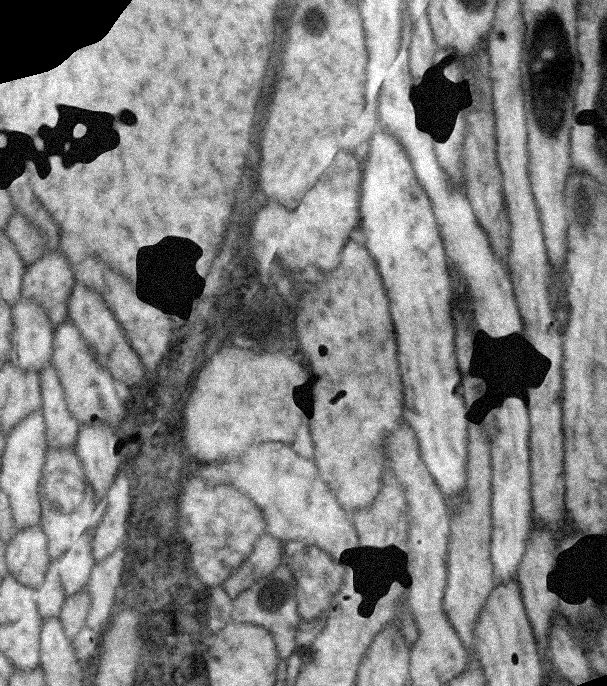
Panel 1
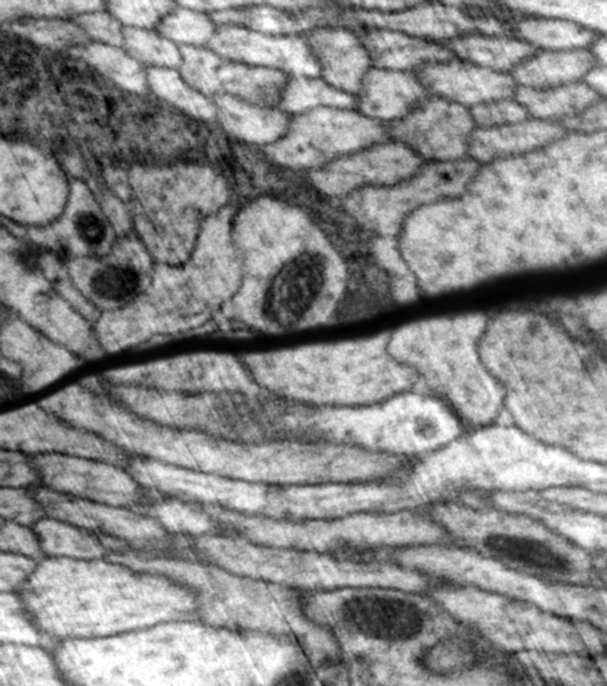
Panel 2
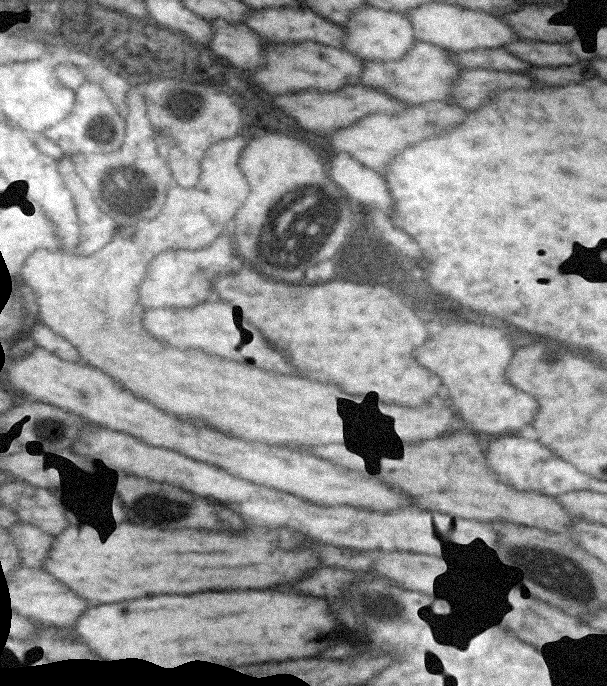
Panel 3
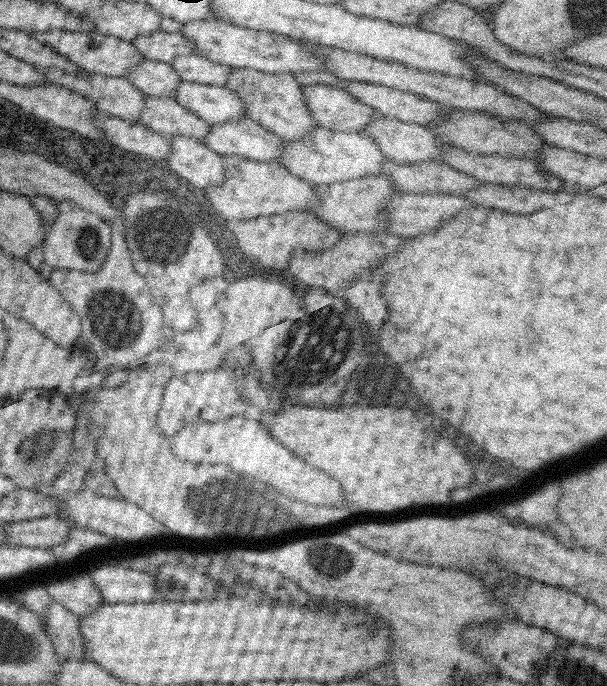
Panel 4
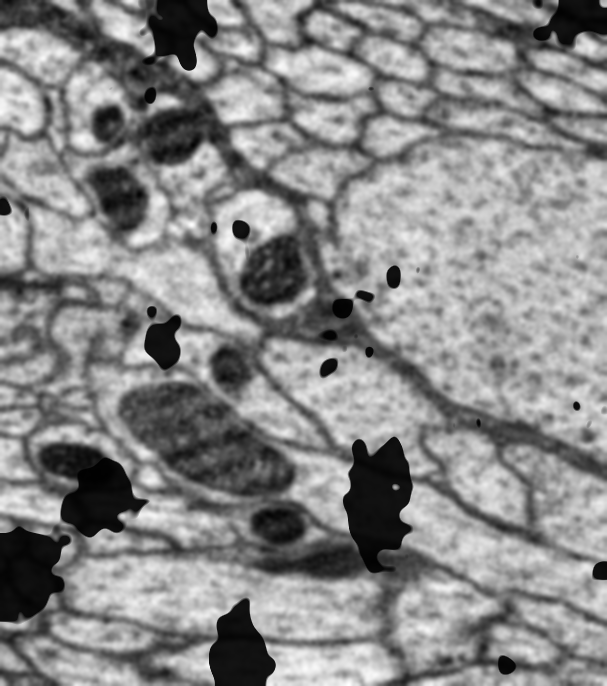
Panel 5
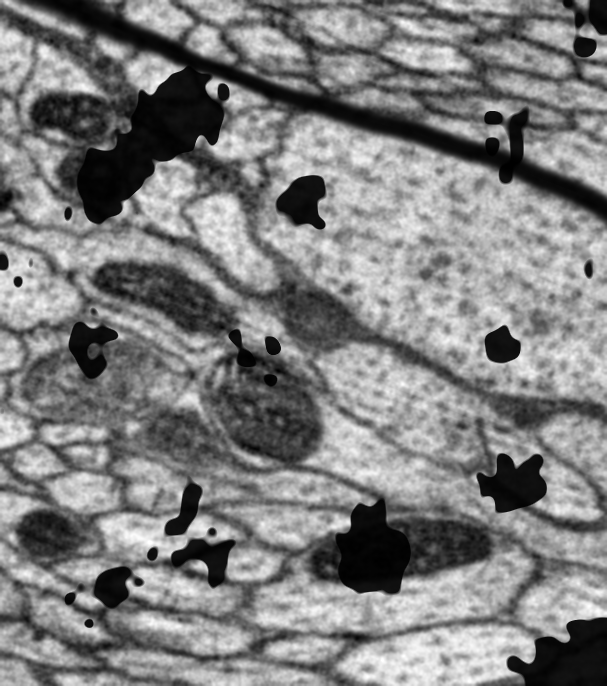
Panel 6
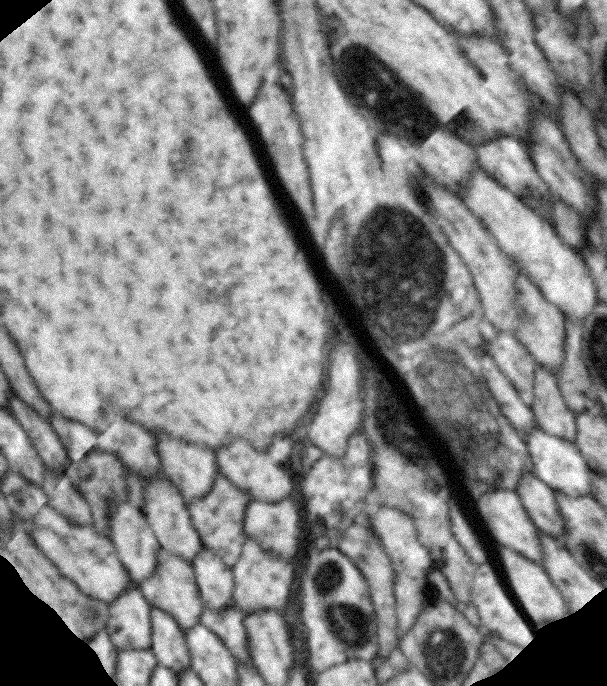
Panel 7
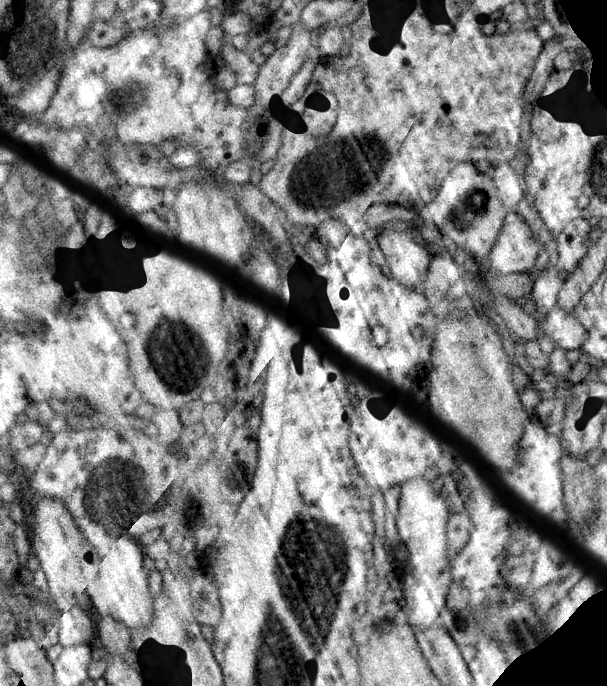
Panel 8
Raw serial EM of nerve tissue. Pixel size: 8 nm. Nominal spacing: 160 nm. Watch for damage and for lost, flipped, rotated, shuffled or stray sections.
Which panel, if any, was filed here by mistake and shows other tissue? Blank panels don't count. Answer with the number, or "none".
8

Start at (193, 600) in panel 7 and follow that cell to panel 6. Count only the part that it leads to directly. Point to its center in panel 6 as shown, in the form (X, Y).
(203, 44)

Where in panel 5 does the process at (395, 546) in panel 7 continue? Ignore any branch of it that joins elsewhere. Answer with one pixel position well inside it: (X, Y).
(30, 165)

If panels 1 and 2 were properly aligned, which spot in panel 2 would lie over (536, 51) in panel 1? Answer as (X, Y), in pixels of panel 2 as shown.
(528, 610)

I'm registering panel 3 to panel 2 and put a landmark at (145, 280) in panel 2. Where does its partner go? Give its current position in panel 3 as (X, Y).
(149, 198)

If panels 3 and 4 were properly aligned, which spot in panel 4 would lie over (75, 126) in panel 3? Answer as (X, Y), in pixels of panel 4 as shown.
(58, 256)

